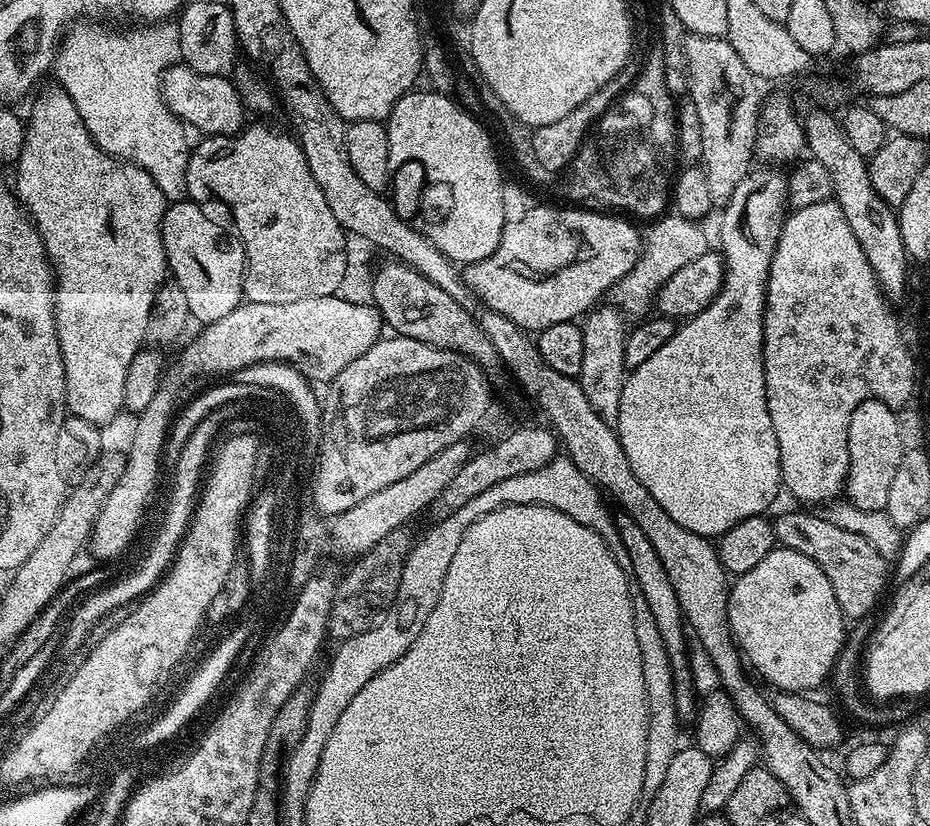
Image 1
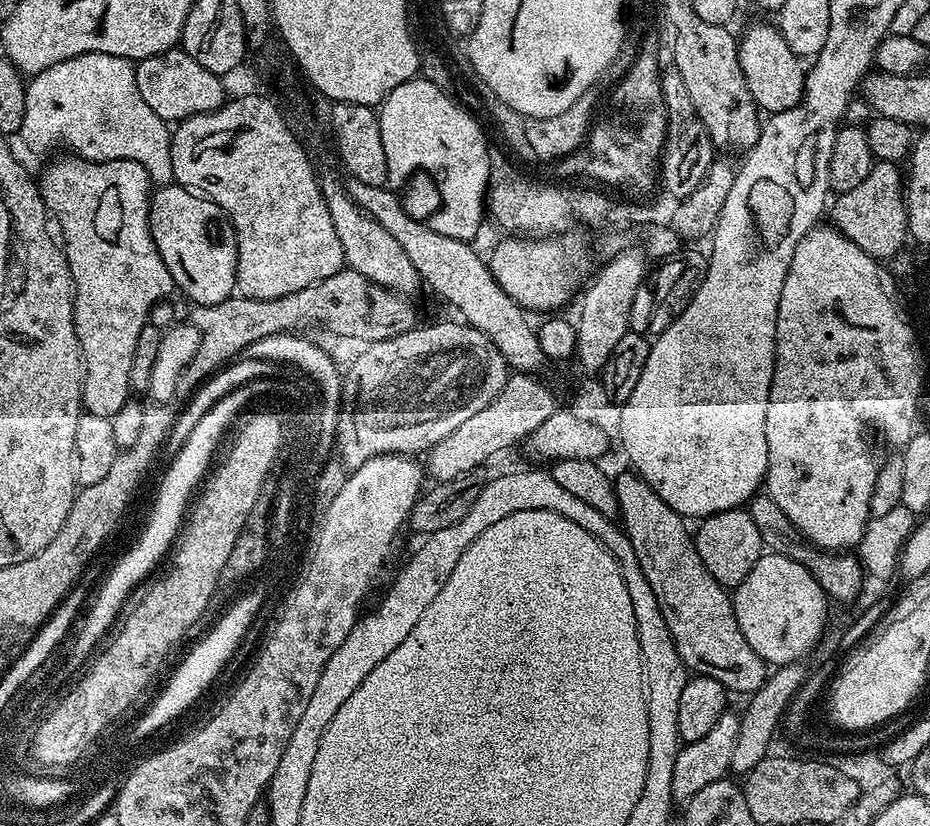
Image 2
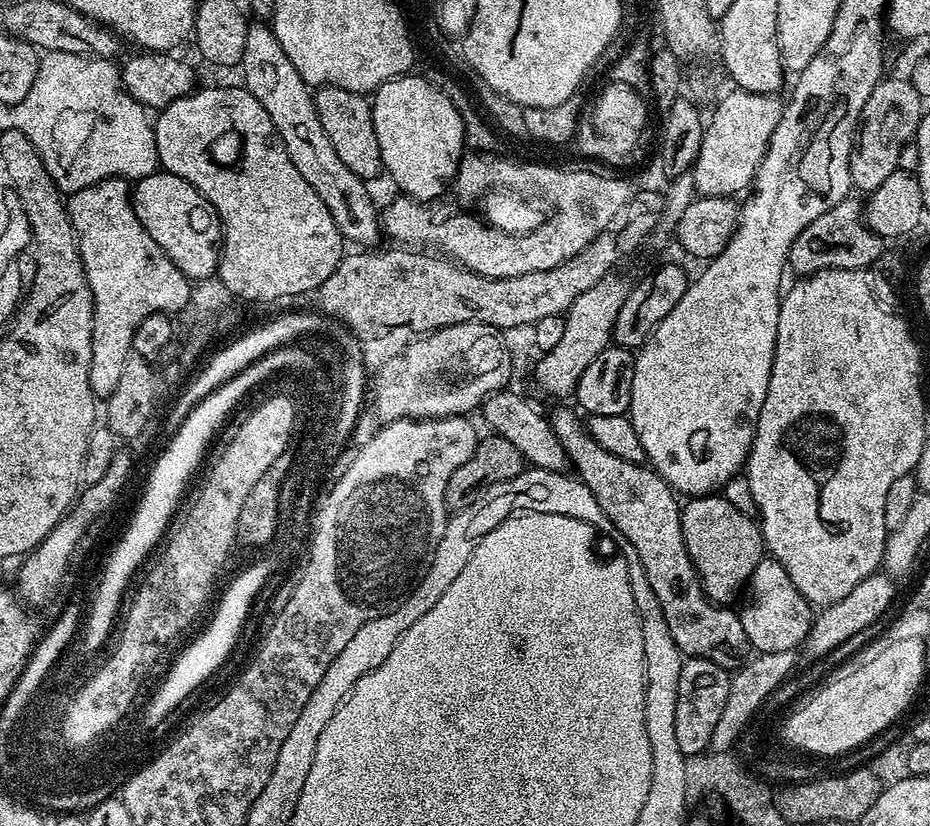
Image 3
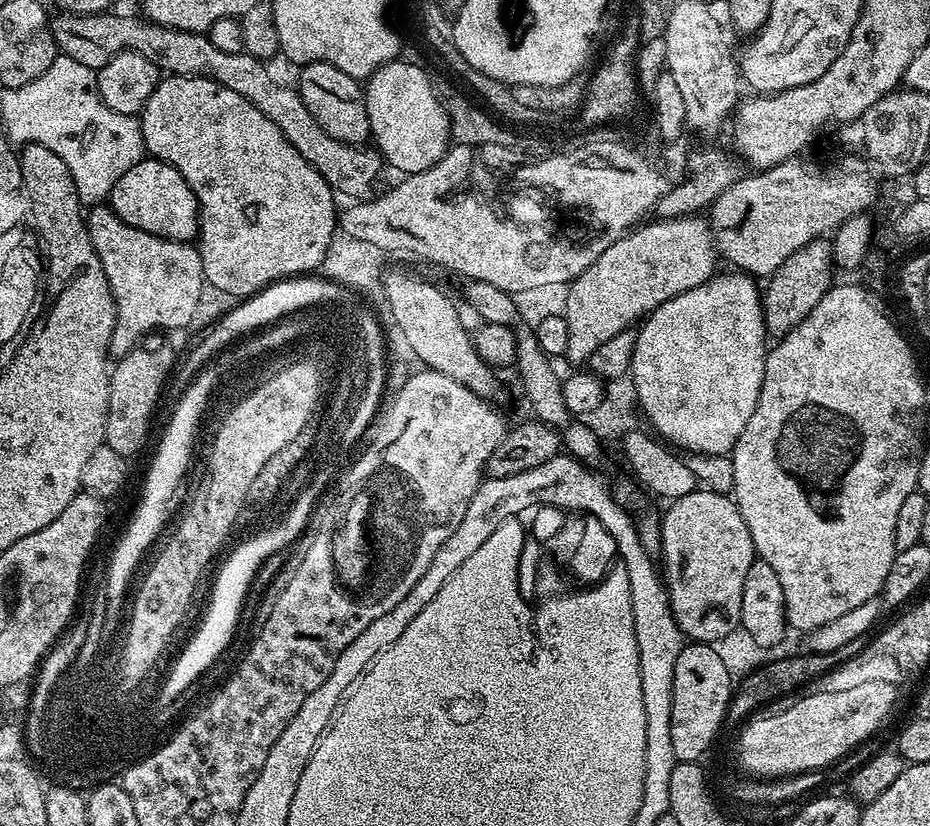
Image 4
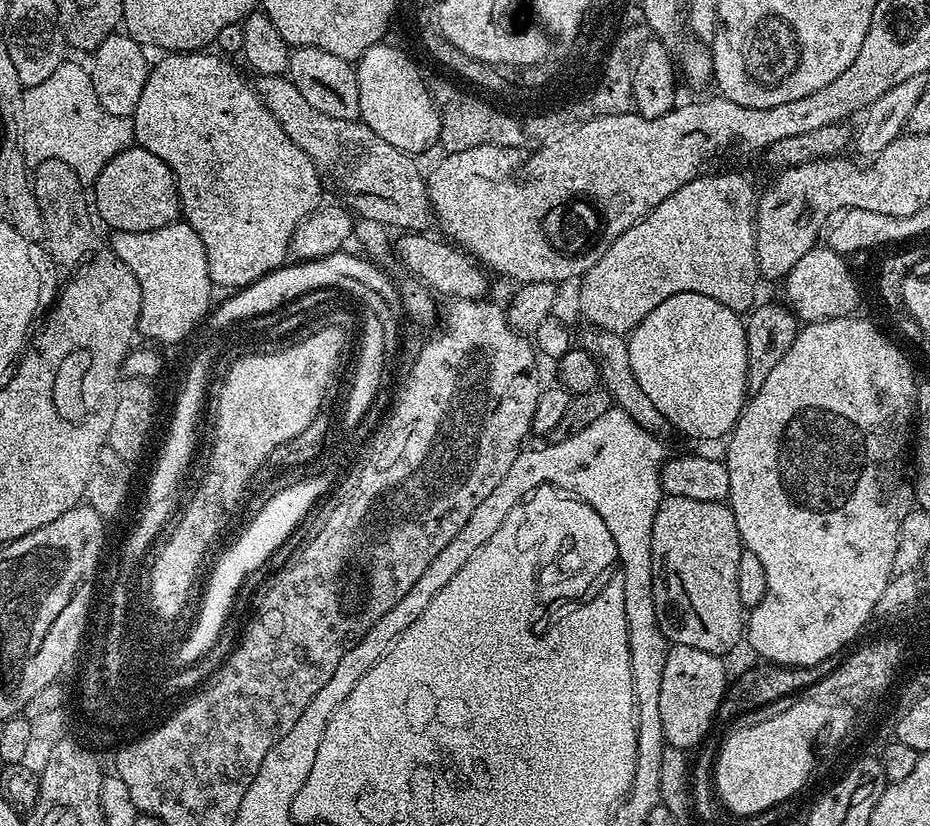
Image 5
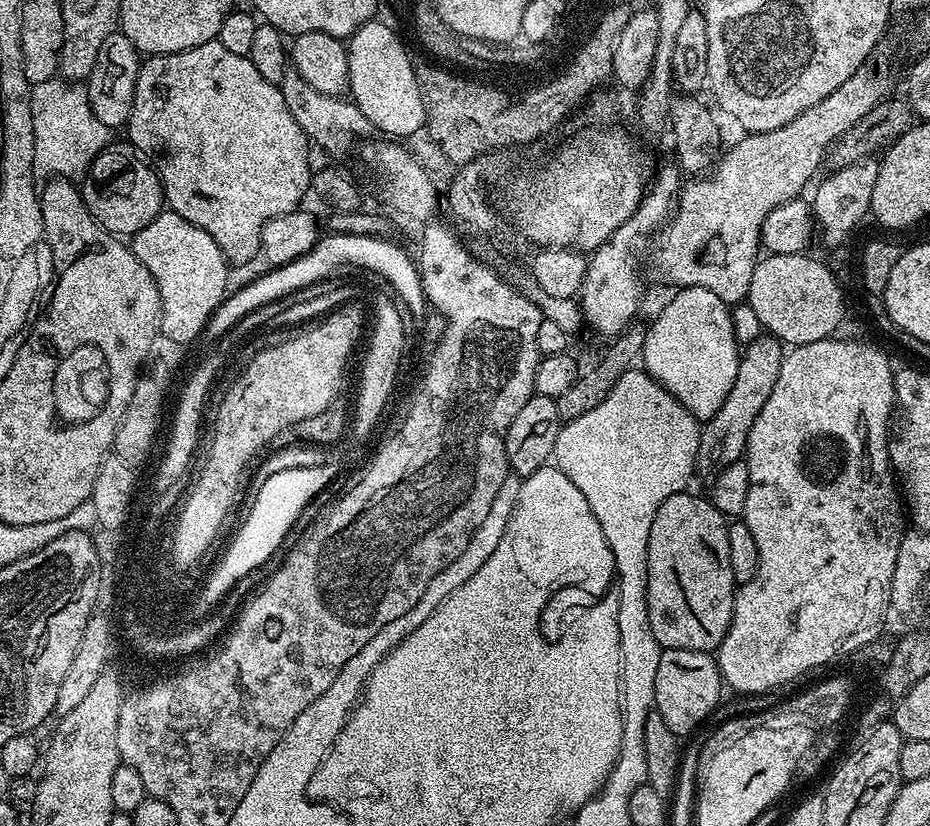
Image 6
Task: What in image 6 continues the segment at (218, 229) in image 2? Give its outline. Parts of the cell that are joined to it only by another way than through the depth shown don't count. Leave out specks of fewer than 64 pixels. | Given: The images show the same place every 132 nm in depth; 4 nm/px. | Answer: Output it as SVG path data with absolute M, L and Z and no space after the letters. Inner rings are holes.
M109 143L94 159L83 177L82 195L90 214L107 232L117 238L131 238L138 230L150 226L165 207L164 187L155 167L141 156L131 143Z

